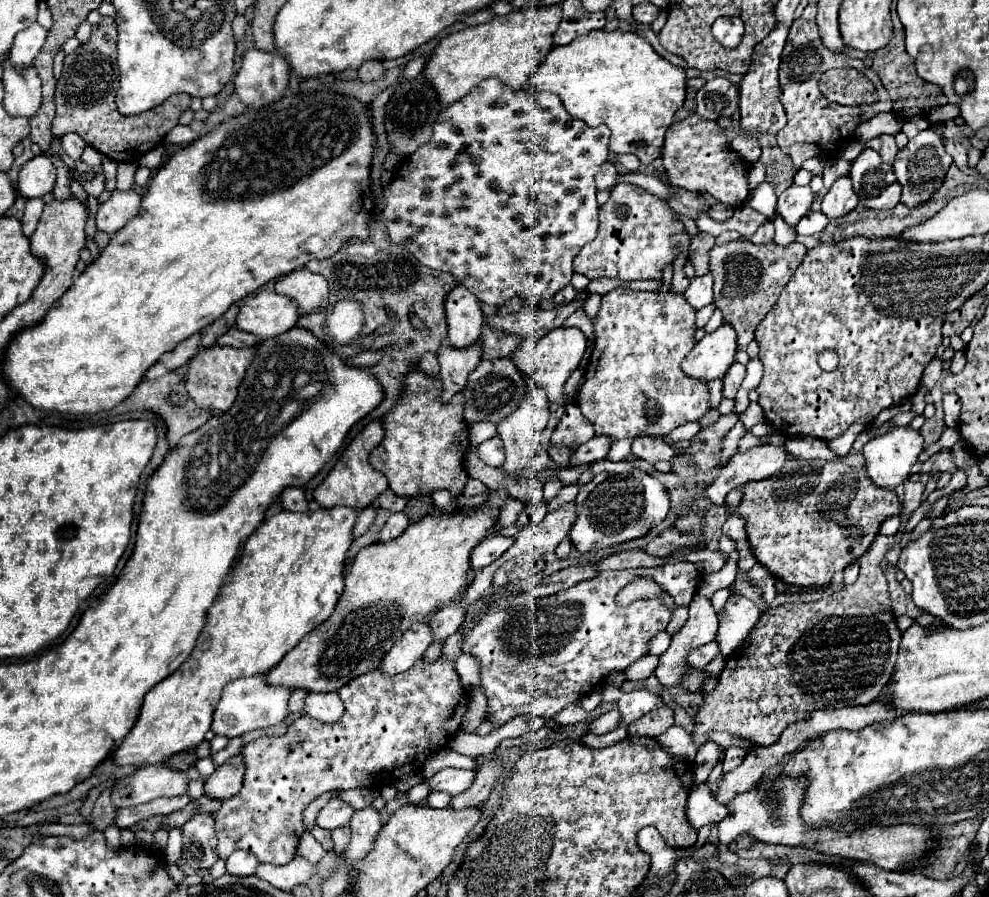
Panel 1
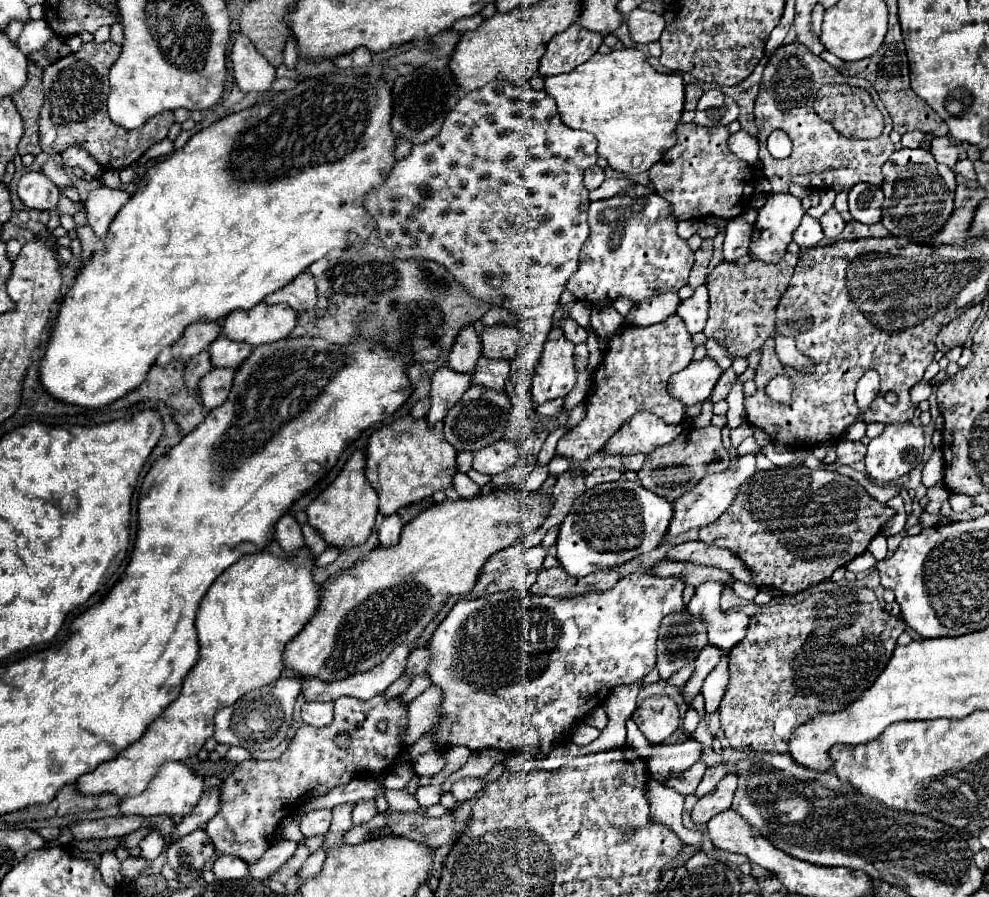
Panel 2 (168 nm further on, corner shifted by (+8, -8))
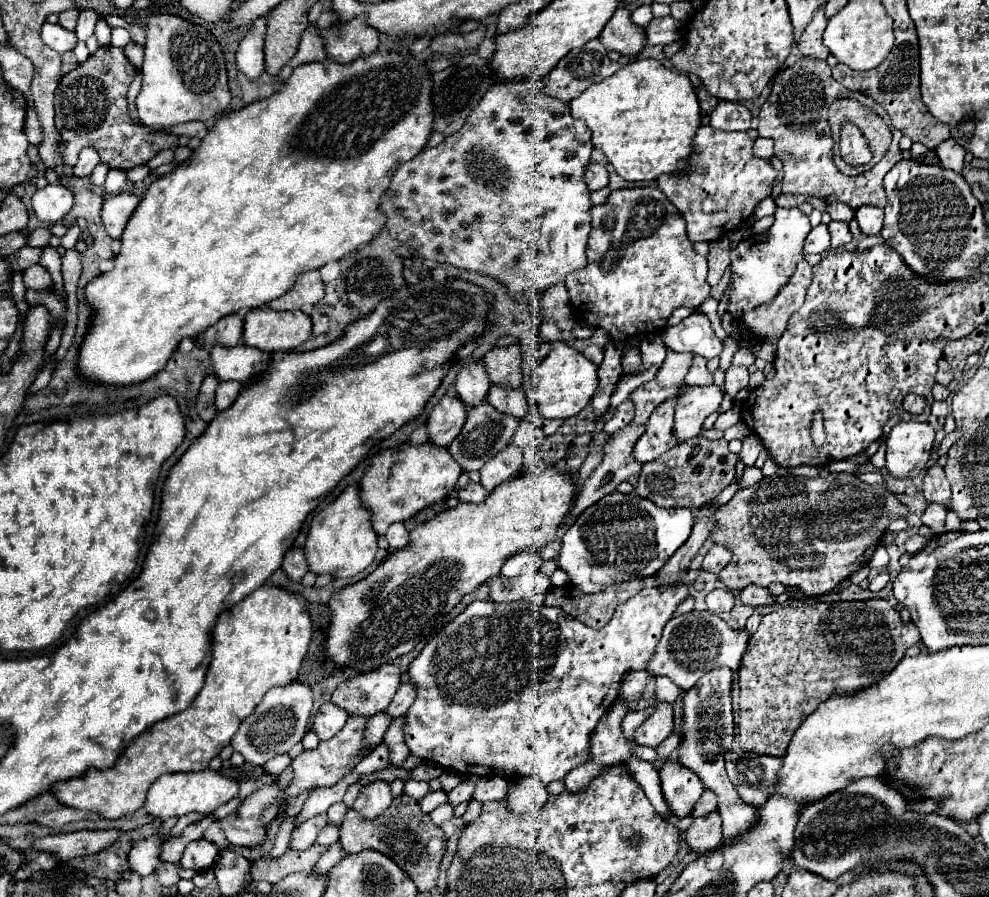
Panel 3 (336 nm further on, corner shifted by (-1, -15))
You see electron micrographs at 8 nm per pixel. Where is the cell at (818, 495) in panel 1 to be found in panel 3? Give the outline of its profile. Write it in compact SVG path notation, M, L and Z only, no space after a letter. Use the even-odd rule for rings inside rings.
M847 472L829 474L827 478L769 476L751 488L739 490L717 510L717 524L709 534L709 540L727 546L733 552L729 566L719 572L721 582L731 592L741 592L741 588L749 584L769 586L773 582L781 582L787 588L799 588L807 596L821 596L831 592L861 566L867 566L885 534L885 528L893 520L905 518L907 514L909 508L901 504L893 492L865 484Z

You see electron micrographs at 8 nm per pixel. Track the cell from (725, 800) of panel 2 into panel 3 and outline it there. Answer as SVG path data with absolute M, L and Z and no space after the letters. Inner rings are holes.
M711 812L703 818L695 818L693 824L685 832L685 842L689 852L693 854L705 854L713 848L717 848L723 840L721 832L721 816L717 812Z

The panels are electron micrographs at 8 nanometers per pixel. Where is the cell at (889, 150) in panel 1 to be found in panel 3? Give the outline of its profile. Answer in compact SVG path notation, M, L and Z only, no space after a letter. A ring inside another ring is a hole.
M805 58L797 62L791 68L785 68L779 78L775 76L773 88L771 88L771 98L761 108L759 114L759 136L771 138L775 142L775 156L783 162L783 194L805 194L819 198L823 202L843 202L857 210L859 206L871 204L883 208L887 204L885 200L885 190L883 190L883 178L885 174L903 160L901 148L895 154L895 150L889 150L885 158L869 170L869 174L859 174L859 176L845 176L837 170L831 148L831 130L827 122L827 110L829 104L835 102L837 98L853 98L867 108L873 108L885 122L889 122L887 112L869 96L861 92L851 92L847 88L841 88L839 82L831 78L831 68L825 62Z

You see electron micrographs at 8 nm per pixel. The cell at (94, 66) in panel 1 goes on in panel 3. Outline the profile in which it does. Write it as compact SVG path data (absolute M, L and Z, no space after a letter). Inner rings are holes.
M103 46L91 54L83 64L61 78L55 92L55 126L61 134L63 162L73 166L81 148L95 146L101 162L109 168L129 170L147 164L159 150L177 148L177 134L151 132L137 126L127 104L127 90L137 70L127 60L121 48Z

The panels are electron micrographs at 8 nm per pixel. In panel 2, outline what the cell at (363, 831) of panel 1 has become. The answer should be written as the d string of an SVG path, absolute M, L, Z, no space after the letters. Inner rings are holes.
M360 801L360 803L356 803L356 807L354 807L354 811L352 811L352 823L354 823L354 825L364 825L364 823L368 823L376 813L378 813L378 811L376 811L374 801Z

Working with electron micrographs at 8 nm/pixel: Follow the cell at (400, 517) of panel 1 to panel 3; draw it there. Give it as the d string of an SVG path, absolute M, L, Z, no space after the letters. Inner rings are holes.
M397 522L397 524L393 524L393 526L387 530L385 538L387 538L387 542L389 542L389 550L401 550L401 548L405 548L407 542L409 542L409 532L407 532L407 528L405 528L401 522Z

